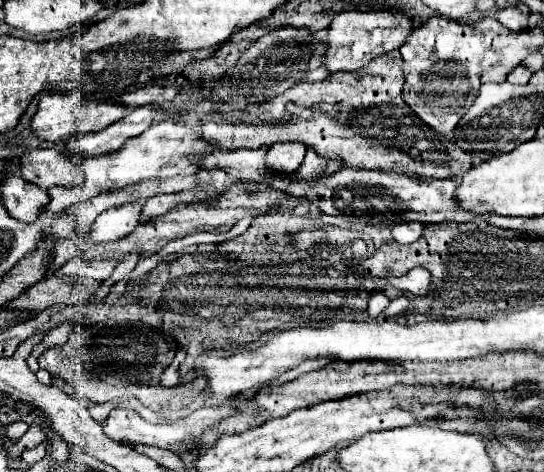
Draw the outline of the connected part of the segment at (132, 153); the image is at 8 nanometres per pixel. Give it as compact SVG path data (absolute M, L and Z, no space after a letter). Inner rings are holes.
M166 119L166 121L160 121L160 123L156 121L146 133L126 141L126 145L120 151L110 153L106 157L84 159L78 167L86 175L86 183L80 185L80 187L60 187L60 185L50 187L50 191L48 191L50 201L46 203L44 211L46 213L60 213L60 211L72 207L74 203L92 199L100 193L110 193L114 189L124 189L128 185L136 185L144 179L164 179L164 177L192 175L194 169L198 169L198 167L190 159L186 159L186 153L208 153L208 151L214 151L214 147L204 145L200 141L200 133L182 129L172 119Z

